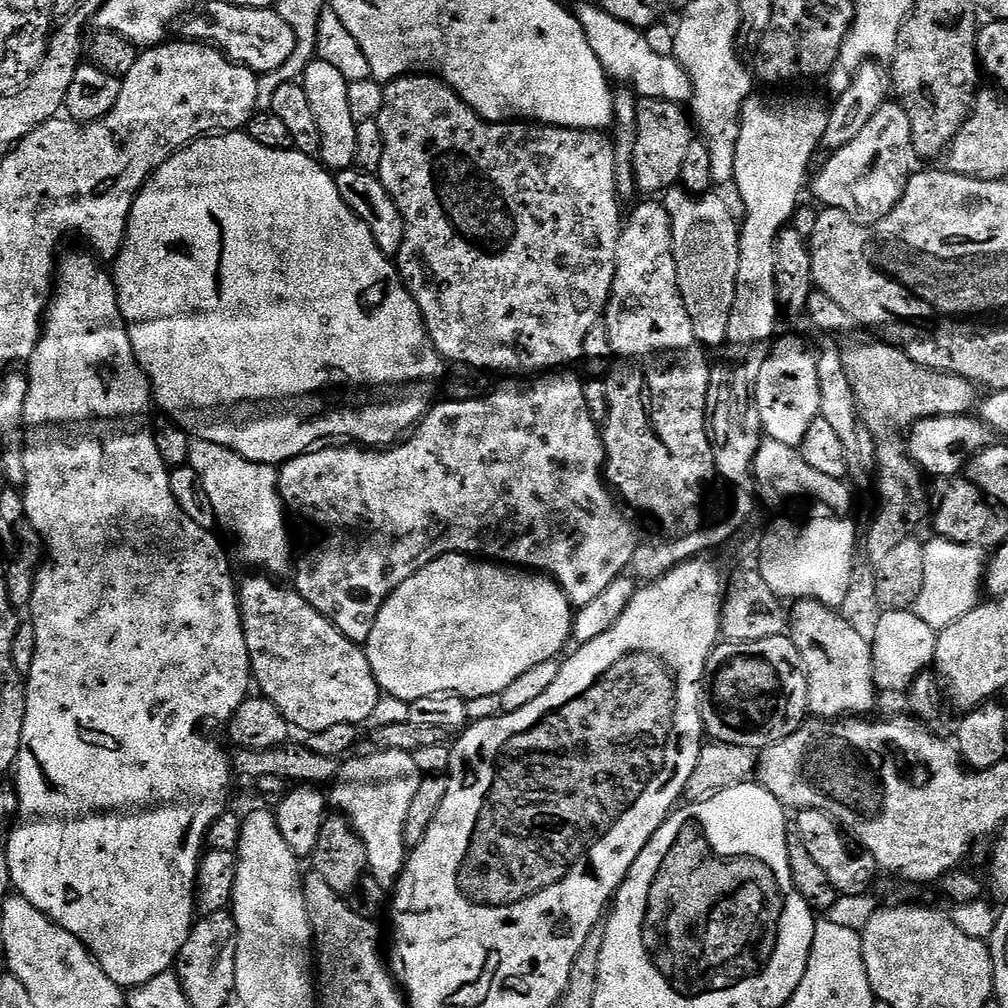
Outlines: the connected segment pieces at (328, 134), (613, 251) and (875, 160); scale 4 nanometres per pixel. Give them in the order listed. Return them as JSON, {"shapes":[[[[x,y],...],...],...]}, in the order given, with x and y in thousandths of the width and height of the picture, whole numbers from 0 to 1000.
{"shapes":[[[[312,58],[304,65],[300,82],[304,89],[304,97],[308,97],[308,105],[312,108],[312,118],[315,121],[315,134],[319,136],[315,156],[317,162],[330,172],[338,171],[340,167],[350,166],[353,162],[355,137],[353,122],[351,117],[347,117],[347,104],[343,97],[345,79],[339,75],[334,66]]],[[[406,73],[396,75],[393,79],[386,79],[381,83],[381,96],[379,97],[379,109],[373,114],[375,125],[379,129],[379,165],[376,169],[379,185],[391,196],[395,208],[401,217],[401,235],[399,236],[399,248],[397,253],[392,255],[391,261],[396,269],[397,277],[401,279],[405,290],[411,296],[415,308],[421,316],[421,322],[429,342],[436,347],[441,358],[449,357],[447,360],[452,363],[463,363],[469,367],[477,365],[480,369],[532,369],[528,371],[544,371],[549,367],[556,367],[559,361],[567,361],[576,356],[579,352],[579,336],[585,327],[585,323],[596,320],[597,314],[603,305],[603,297],[607,291],[609,280],[609,268],[611,267],[611,253],[613,252],[613,236],[617,225],[617,210],[615,214],[615,202],[611,189],[611,151],[606,138],[603,139],[598,130],[584,129],[582,127],[549,127],[535,121],[505,121],[503,123],[487,123],[479,119],[472,110],[450,90],[445,83],[428,73]]],[[[889,101],[877,103],[859,121],[847,141],[839,141],[822,155],[825,156],[814,165],[813,172],[804,179],[804,188],[806,185],[813,202],[835,208],[852,222],[866,222],[879,216],[895,196],[901,176],[907,170],[903,117],[899,117],[899,109]]]]}

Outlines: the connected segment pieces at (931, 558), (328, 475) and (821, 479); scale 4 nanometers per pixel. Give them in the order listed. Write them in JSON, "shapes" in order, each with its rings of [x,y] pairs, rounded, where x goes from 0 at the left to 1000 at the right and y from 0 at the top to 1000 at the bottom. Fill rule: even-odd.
{"shapes":[[[[934,532],[919,536],[916,544],[916,575],[914,588],[906,599],[912,615],[926,627],[945,620],[971,599],[976,579],[980,550],[964,540],[947,539]]],[[[544,371],[539,375],[529,376],[532,378],[522,382],[521,385],[516,381],[504,381],[501,385],[478,394],[477,397],[461,395],[445,396],[444,401],[430,400],[425,410],[417,416],[412,425],[408,426],[406,432],[380,446],[364,442],[345,442],[349,444],[317,442],[277,461],[278,492],[281,493],[283,501],[287,505],[295,504],[308,519],[314,520],[318,530],[321,531],[317,536],[317,545],[314,546],[313,553],[311,556],[302,556],[299,560],[297,557],[292,567],[293,586],[297,587],[300,593],[304,593],[304,597],[312,601],[312,605],[315,605],[315,609],[319,609],[336,627],[343,629],[343,633],[358,641],[364,639],[367,625],[371,625],[371,617],[375,613],[375,605],[379,605],[383,593],[387,593],[389,586],[399,581],[403,573],[407,573],[415,565],[434,556],[436,552],[447,548],[459,548],[469,554],[481,552],[489,557],[503,558],[505,561],[515,562],[533,569],[543,569],[562,588],[563,596],[571,605],[593,593],[622,564],[625,554],[632,544],[633,534],[630,522],[623,517],[622,510],[618,508],[620,505],[613,499],[612,493],[605,487],[597,471],[601,459],[599,435],[596,426],[589,416],[585,415],[585,407],[582,406],[579,394],[580,378],[571,373],[556,372],[560,371]]],[[[758,435],[747,454],[746,471],[749,483],[754,483],[755,490],[762,496],[768,495],[769,492],[775,492],[778,496],[784,495],[785,492],[799,492],[802,496],[818,500],[822,504],[820,507],[830,513],[840,513],[845,504],[845,480],[840,475],[823,474],[813,466],[808,466],[801,460],[800,454],[796,454],[793,443]]]]}

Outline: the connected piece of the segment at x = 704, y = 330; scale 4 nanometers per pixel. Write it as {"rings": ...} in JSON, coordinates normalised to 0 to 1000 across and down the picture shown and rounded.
{"rings":[[[672,185],[658,191],[657,201],[667,217],[667,247],[669,264],[673,268],[673,288],[685,312],[688,331],[699,346],[705,347],[719,340],[721,324],[724,318],[724,308],[728,299],[729,273],[732,269],[733,232],[732,218],[726,215],[722,202],[714,194],[707,192],[687,193]]]}

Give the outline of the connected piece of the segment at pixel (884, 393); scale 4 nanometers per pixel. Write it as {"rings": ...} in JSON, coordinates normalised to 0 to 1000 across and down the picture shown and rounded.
{"rings":[[[860,328],[832,334],[831,344],[835,363],[839,363],[839,375],[843,375],[843,387],[847,387],[853,420],[858,421],[869,435],[884,435],[912,417],[928,413],[954,413],[969,404],[970,385],[964,378],[915,363],[889,342]]]}

